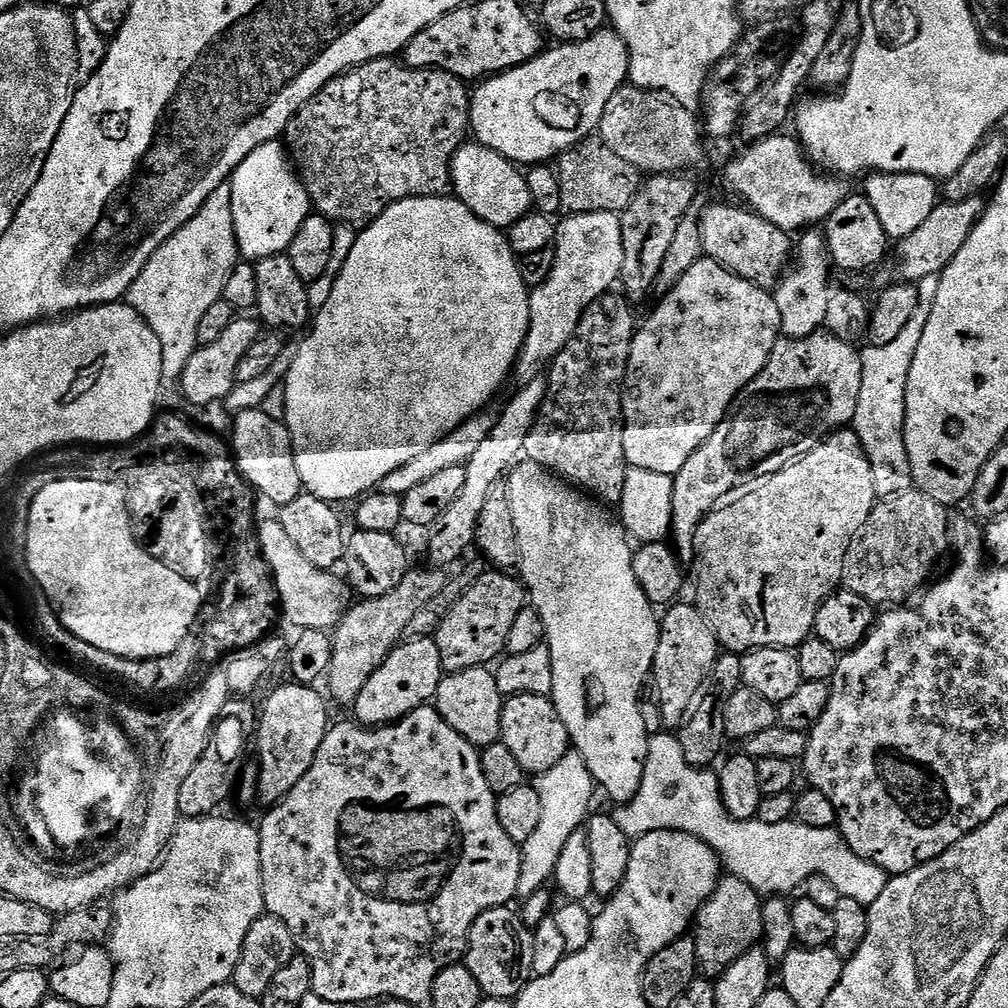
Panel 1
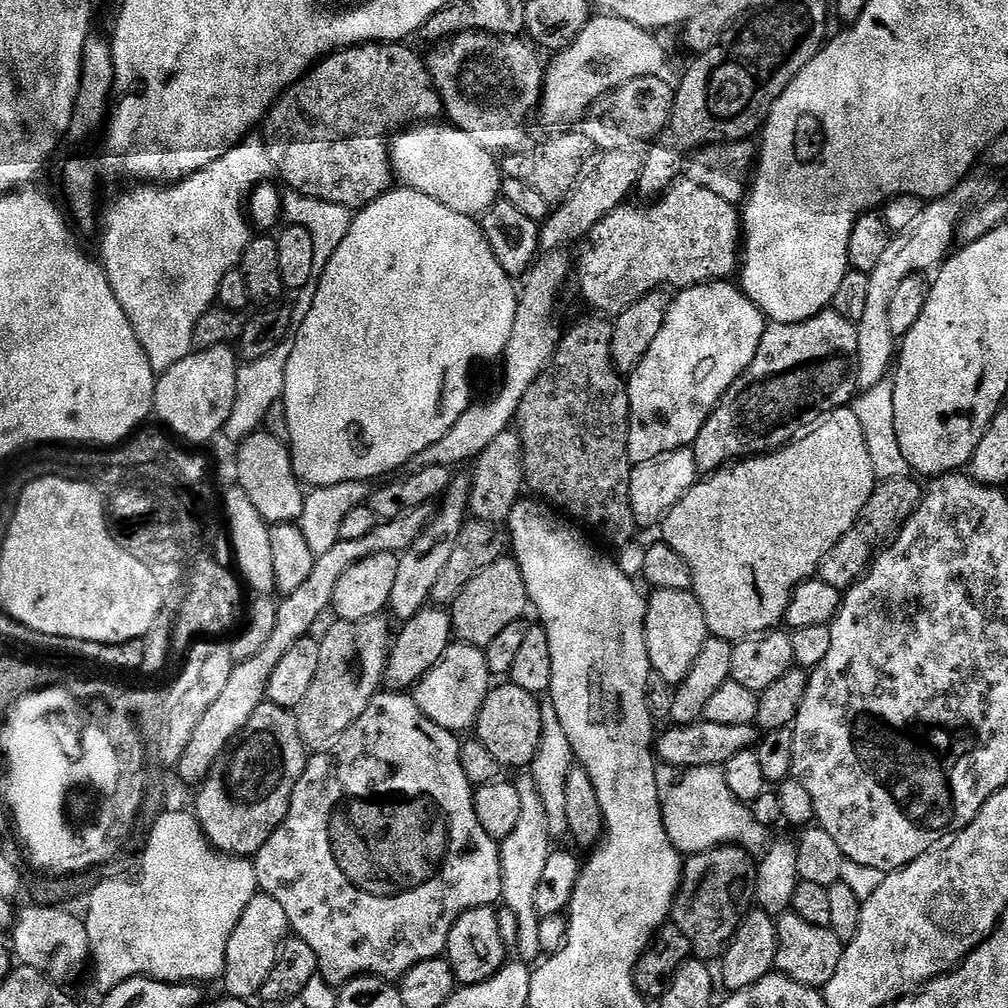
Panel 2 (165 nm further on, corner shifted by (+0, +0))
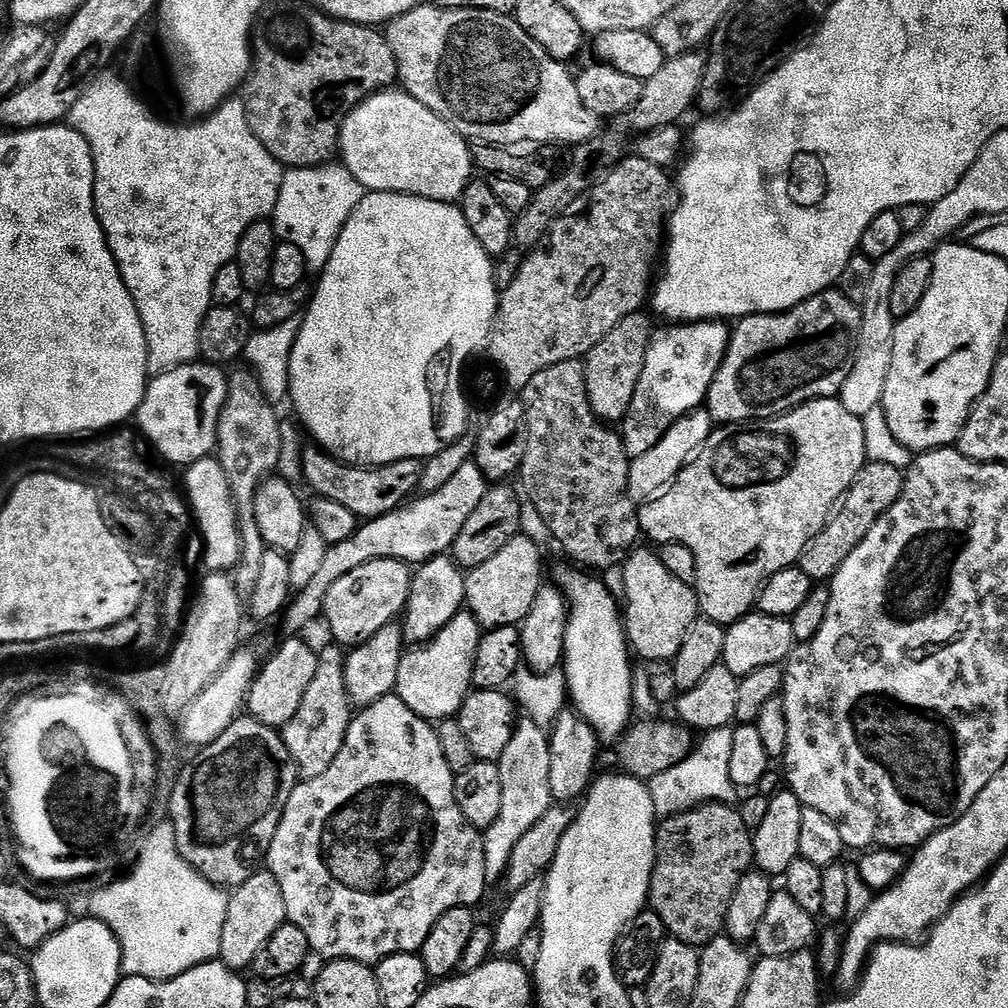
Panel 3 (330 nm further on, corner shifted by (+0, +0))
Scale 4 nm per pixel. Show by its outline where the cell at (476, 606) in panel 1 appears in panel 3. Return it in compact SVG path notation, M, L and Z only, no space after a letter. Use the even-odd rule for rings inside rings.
M527 534L510 538L494 558L482 562L482 566L471 569L465 575L466 598L464 603L481 629L517 627L524 623L526 614L530 614L530 606L534 606L534 598L538 598L538 590L542 587L540 580L540 548Z

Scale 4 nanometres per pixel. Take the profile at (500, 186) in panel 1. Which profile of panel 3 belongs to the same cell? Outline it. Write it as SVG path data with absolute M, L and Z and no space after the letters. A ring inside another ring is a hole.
M385 90L375 92L348 113L340 128L339 159L350 174L368 192L403 192L405 196L421 196L443 204L459 201L468 183L474 179L474 152L469 141L455 132L438 114L434 114L409 92Z

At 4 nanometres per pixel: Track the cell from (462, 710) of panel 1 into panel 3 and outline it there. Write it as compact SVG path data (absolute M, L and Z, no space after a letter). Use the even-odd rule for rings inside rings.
M460 611L446 622L446 626L442 626L433 640L405 651L398 666L395 695L400 696L402 702L406 702L406 706L410 706L410 710L423 720L439 722L453 719L469 692L473 691L474 658L478 654L481 635L481 626L471 612Z

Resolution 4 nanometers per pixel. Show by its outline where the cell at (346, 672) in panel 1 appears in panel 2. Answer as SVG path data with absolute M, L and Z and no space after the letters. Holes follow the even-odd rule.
M383 615L365 620L336 620L319 637L318 671L306 698L302 698L295 713L300 737L305 749L323 750L333 744L362 714L366 706L381 691L384 667L388 664L388 649L394 639Z

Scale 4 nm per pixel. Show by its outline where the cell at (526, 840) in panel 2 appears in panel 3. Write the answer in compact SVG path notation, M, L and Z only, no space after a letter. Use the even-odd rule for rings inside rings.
M524 718L517 723L516 733L510 738L510 746L498 761L502 774L502 810L494 824L483 833L486 854L486 874L489 881L496 882L508 869L510 854L518 846L518 838L546 814L554 801L550 794L550 746L549 733L532 720Z

